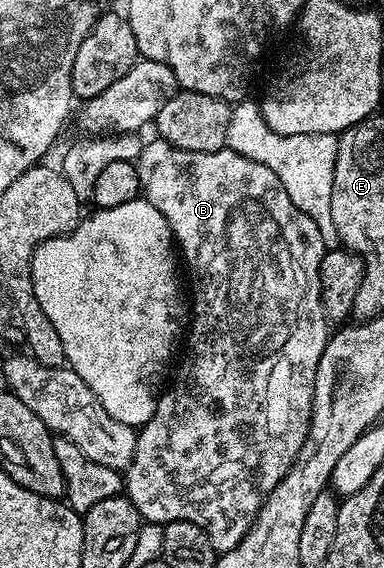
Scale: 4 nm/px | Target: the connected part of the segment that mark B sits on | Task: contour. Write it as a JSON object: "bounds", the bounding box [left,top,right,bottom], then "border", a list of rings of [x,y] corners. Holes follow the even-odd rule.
{"bounds":[125,141,329,552],"border":[[[148,141],[144,145],[137,159],[139,189],[142,197],[165,216],[171,229],[172,239],[181,251],[182,261],[183,258],[187,261],[187,270],[191,273],[191,294],[195,297],[195,315],[191,318],[191,335],[187,338],[187,355],[184,356],[183,363],[179,366],[179,375],[176,376],[175,383],[168,390],[166,387],[158,395],[153,416],[144,426],[138,427],[135,455],[125,471],[125,494],[137,508],[139,517],[144,523],[166,524],[177,520],[192,522],[205,532],[205,536],[209,536],[209,544],[213,544],[215,551],[222,552],[237,548],[237,544],[241,544],[241,540],[250,532],[251,525],[255,522],[255,515],[263,507],[263,501],[267,499],[269,492],[273,492],[273,488],[277,488],[279,481],[287,475],[289,468],[295,463],[296,456],[301,452],[301,444],[305,444],[305,436],[309,432],[311,423],[311,405],[315,391],[317,364],[321,360],[321,352],[327,343],[329,328],[303,328],[303,334],[295,332],[295,336],[287,342],[283,356],[269,364],[259,366],[259,364],[253,364],[253,360],[245,356],[245,354],[249,354],[251,304],[259,304],[259,296],[267,296],[267,288],[271,288],[271,284],[275,284],[275,278],[285,276],[285,274],[277,274],[277,272],[295,272],[295,268],[299,266],[293,258],[291,246],[289,246],[285,232],[283,232],[281,224],[277,222],[277,218],[303,218],[307,213],[302,208],[295,206],[293,200],[289,200],[289,192],[285,192],[285,188],[279,183],[277,176],[273,172],[269,172],[269,168],[265,168],[265,164],[249,160],[226,148],[217,152],[183,151],[165,141],[154,141]],[[257,390],[263,394],[259,408],[257,408]]]}

